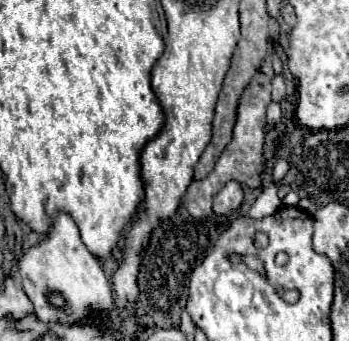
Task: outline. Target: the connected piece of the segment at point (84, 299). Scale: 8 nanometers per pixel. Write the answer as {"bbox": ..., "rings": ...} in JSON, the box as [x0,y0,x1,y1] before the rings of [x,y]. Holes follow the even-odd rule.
{"bbox":[18,213,112,323],"rings":[[[56,213],[48,235],[18,259],[18,273],[22,277],[24,293],[32,301],[34,313],[40,321],[72,323],[88,315],[100,317],[112,309],[110,281],[106,279],[100,261],[82,243],[80,231],[68,213]],[[54,295],[64,299],[64,307],[52,303]]]}

